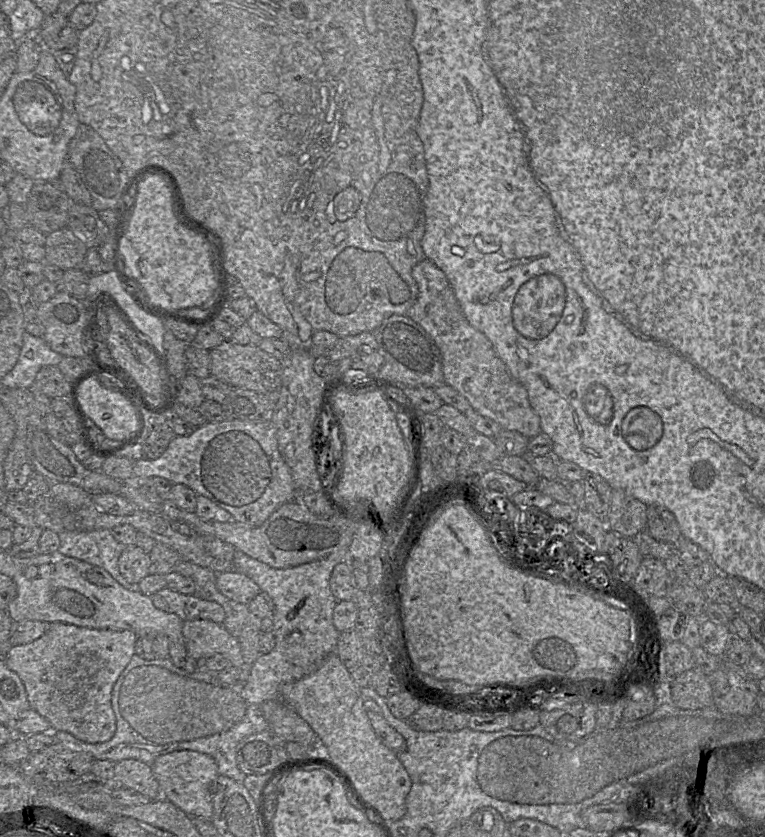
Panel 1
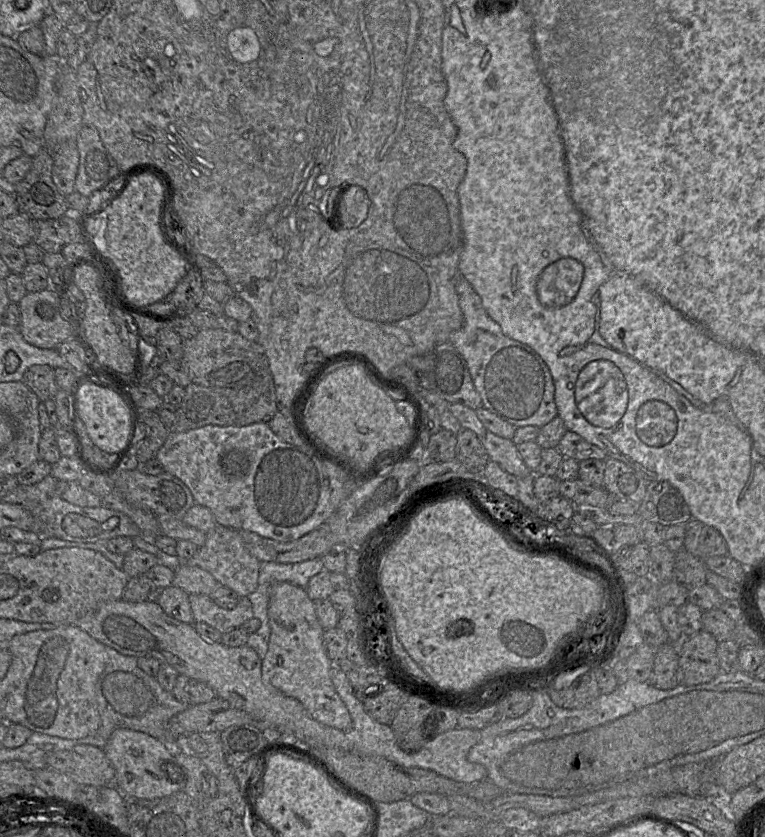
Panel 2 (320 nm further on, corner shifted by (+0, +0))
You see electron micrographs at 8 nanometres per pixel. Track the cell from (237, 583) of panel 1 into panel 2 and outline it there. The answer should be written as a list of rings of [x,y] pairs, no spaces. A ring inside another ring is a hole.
[[[181,565],[176,571],[172,586],[179,587],[188,595],[202,594],[210,596],[219,582],[208,571],[196,567]]]

